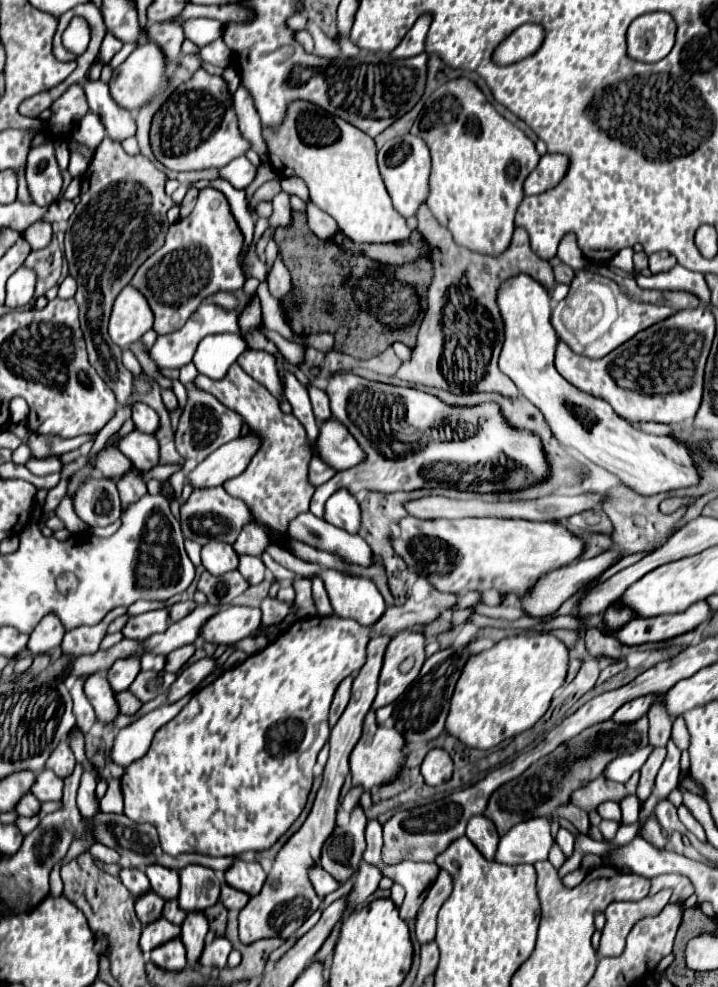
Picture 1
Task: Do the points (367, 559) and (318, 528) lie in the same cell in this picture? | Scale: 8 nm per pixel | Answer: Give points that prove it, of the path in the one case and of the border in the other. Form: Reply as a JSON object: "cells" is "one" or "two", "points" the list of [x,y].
{"cells":"one","points":[[343,543]]}

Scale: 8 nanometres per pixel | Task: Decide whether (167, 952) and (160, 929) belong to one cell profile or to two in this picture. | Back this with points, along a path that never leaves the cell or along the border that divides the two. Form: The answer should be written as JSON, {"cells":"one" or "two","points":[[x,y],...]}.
{"cells":"two","points":[[150,956],[153,948],[156,948],[159,944],[167,943],[170,939],[173,939],[173,936],[180,936]]}

